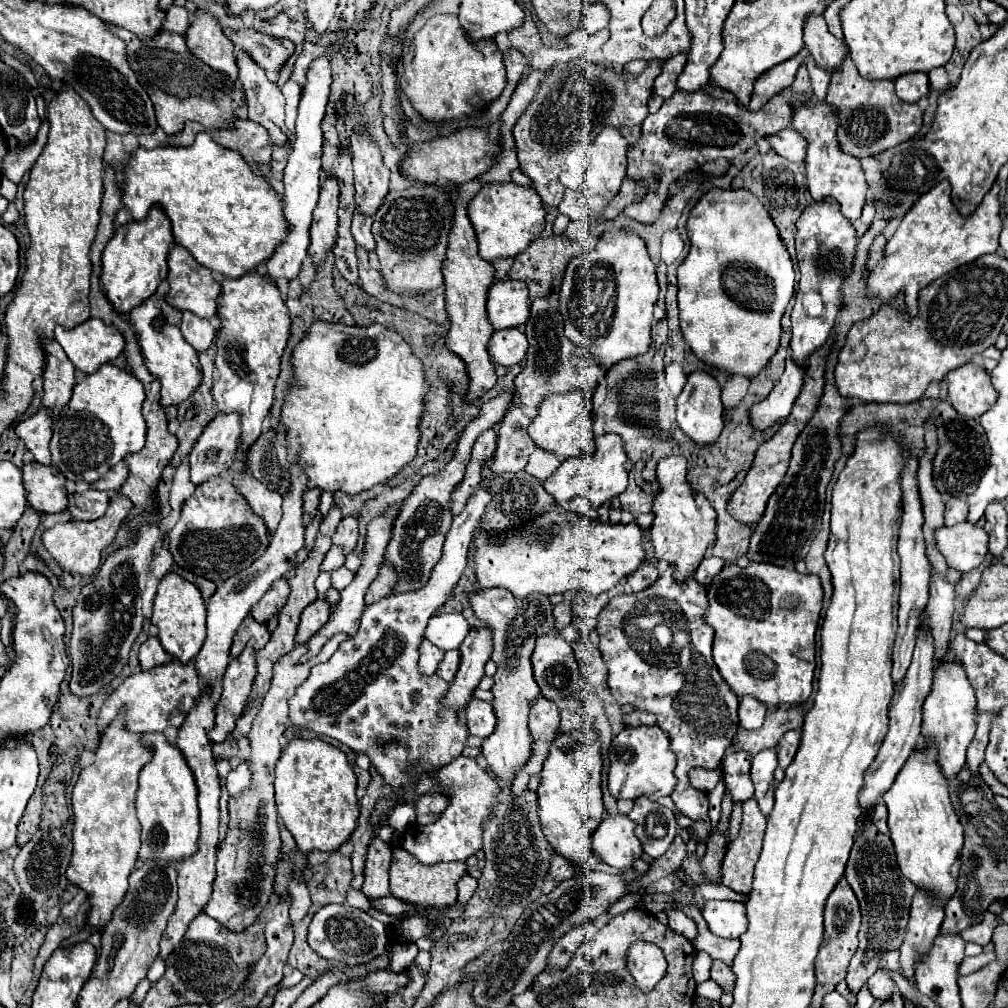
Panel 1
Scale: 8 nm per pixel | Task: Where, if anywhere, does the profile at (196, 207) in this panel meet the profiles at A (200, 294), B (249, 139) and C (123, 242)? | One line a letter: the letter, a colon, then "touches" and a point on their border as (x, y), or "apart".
A: touches (193, 258)
B: touches (226, 147)
C: touches (164, 214)

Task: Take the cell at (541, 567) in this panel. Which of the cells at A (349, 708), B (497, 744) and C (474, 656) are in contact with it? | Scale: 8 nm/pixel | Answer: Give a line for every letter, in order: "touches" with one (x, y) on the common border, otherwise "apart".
A: touches (474, 539)
B: touches (511, 591)
C: apart

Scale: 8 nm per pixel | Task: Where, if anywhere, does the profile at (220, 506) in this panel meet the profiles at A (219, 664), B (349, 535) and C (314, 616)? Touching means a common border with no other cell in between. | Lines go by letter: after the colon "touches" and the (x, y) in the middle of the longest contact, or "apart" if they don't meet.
A: touches (250, 563)
B: apart
C: apart

